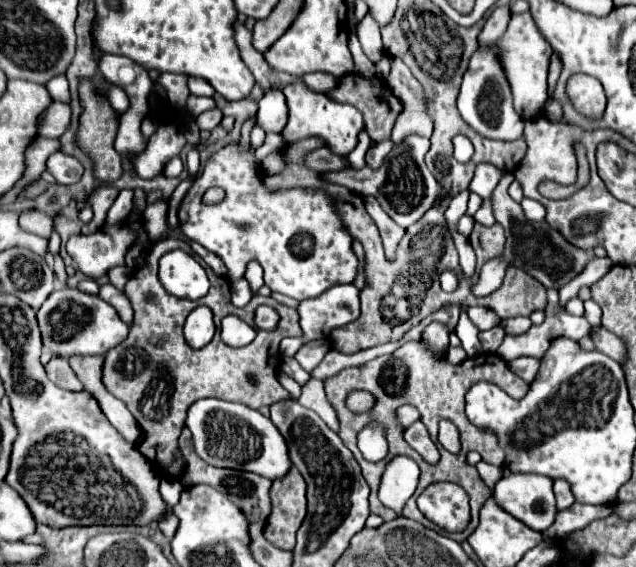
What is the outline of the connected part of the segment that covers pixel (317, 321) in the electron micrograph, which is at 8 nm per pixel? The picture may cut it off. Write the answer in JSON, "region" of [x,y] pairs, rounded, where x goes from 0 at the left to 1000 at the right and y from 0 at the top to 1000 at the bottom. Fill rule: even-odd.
{"region":[[[530,501],[517,511],[511,511],[511,519],[492,526],[492,529],[476,529],[467,540],[470,550],[470,571],[476,582],[476,593],[450,594],[440,605],[440,621],[448,628],[461,630],[473,614],[473,603],[489,603],[489,600],[502,600],[502,596],[514,596],[520,589],[524,578],[542,575],[549,568],[558,568],[568,554],[568,536],[564,536],[564,511],[555,501]]]}

